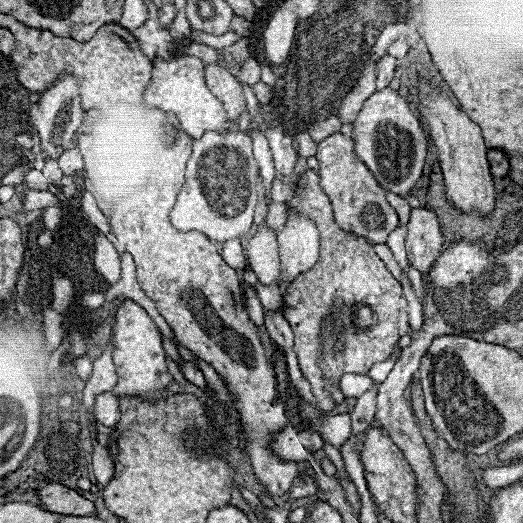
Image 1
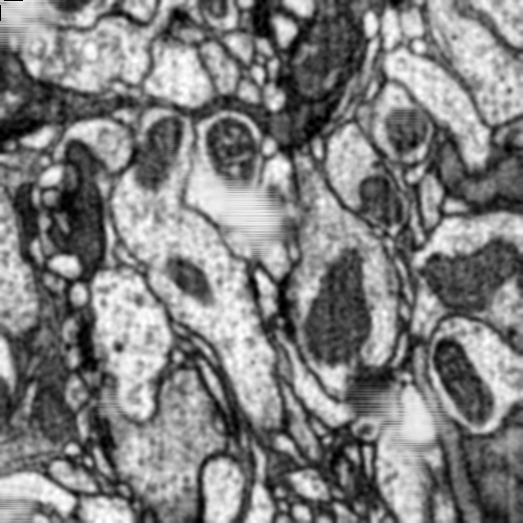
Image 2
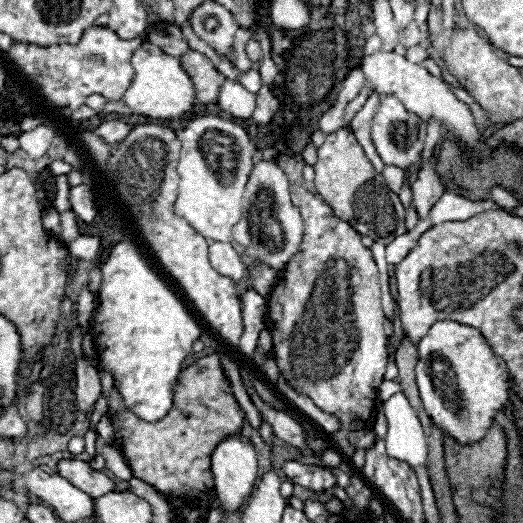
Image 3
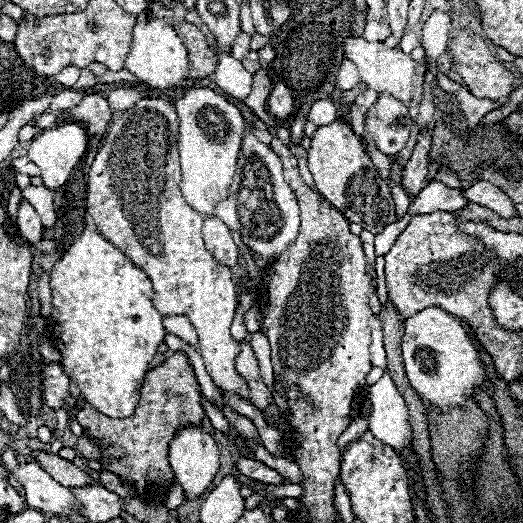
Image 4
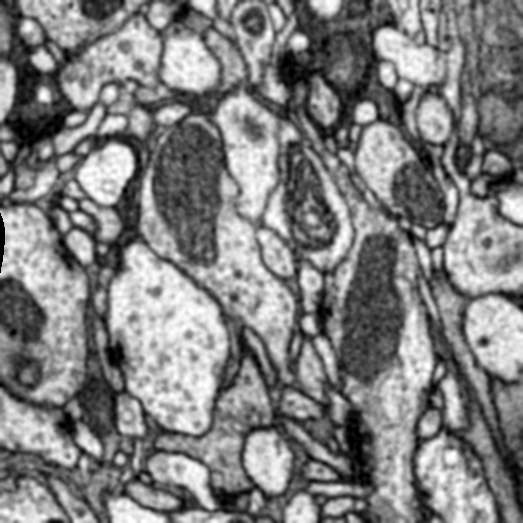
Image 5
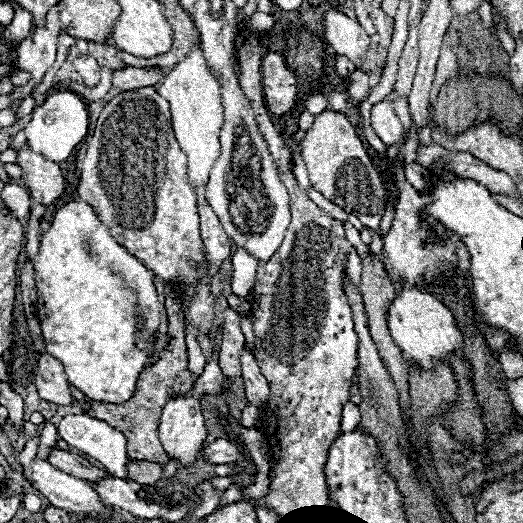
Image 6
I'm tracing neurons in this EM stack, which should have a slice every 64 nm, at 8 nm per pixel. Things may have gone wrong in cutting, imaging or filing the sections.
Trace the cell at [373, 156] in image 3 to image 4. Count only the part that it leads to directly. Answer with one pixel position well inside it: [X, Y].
[357, 110]

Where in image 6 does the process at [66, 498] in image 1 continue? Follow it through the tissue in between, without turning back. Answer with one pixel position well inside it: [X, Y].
[76, 466]

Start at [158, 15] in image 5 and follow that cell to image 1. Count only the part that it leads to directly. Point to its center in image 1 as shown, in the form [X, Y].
[135, 13]

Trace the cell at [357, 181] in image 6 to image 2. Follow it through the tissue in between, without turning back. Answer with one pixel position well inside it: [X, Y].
[352, 167]

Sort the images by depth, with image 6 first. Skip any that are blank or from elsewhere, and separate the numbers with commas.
6, 5, 4, 3, 2, 1

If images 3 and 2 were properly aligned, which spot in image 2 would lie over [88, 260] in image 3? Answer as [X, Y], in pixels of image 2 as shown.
[69, 277]

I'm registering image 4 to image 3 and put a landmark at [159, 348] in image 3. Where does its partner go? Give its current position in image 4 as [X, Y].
[121, 346]

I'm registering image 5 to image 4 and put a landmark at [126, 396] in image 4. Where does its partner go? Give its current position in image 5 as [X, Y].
[196, 412]

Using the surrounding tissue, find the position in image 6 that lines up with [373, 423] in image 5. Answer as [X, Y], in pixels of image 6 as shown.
[291, 409]

